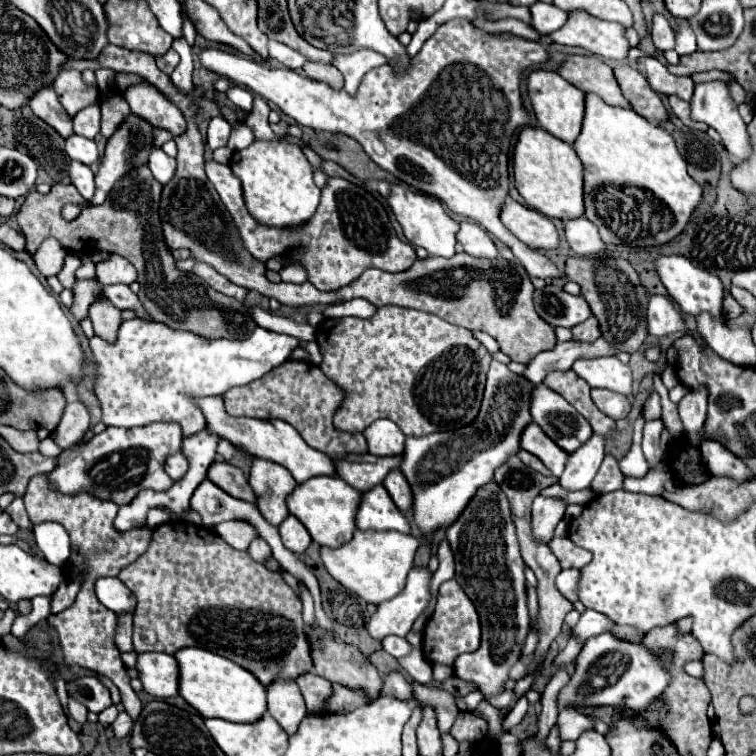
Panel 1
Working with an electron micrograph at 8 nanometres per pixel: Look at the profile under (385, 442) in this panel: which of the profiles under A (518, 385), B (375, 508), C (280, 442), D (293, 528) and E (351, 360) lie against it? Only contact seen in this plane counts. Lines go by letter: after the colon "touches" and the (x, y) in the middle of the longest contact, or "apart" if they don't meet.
A: touches (404, 446)
B: apart
C: apart
D: apart
E: touches (388, 419)

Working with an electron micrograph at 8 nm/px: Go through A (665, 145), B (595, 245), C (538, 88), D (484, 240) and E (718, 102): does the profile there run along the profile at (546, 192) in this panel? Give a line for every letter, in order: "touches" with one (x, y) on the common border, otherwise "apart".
A: touches (583, 179)
B: touches (573, 217)
C: touches (554, 135)
D: apart
E: apart

